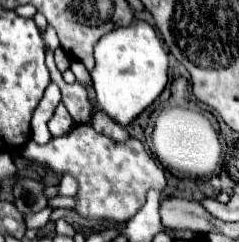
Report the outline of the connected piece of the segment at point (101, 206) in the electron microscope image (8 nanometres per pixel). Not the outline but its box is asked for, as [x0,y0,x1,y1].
[22,125,166,223]

